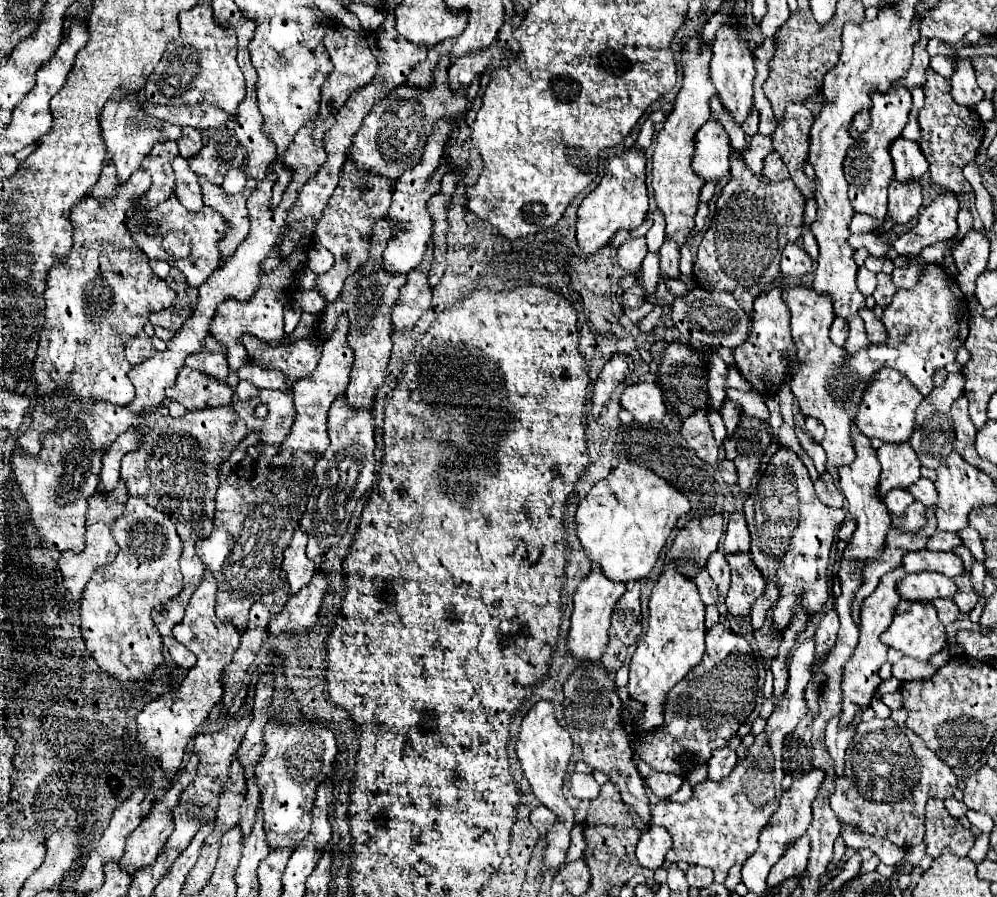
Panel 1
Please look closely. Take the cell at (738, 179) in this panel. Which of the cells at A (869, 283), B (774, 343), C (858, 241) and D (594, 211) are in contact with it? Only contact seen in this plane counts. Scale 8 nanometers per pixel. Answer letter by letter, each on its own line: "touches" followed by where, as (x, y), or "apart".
A: apart
B: touches (757, 296)
C: apart
D: apart

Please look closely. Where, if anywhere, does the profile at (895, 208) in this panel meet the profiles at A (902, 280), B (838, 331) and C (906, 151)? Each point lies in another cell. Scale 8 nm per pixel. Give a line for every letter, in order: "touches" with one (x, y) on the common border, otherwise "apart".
A: apart
B: apart
C: touches (906, 183)

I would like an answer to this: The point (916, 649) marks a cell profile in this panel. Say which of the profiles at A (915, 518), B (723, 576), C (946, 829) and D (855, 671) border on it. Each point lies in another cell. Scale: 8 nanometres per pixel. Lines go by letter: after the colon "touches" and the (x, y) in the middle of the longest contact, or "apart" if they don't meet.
A: apart
B: apart
C: apart
D: touches (888, 625)

